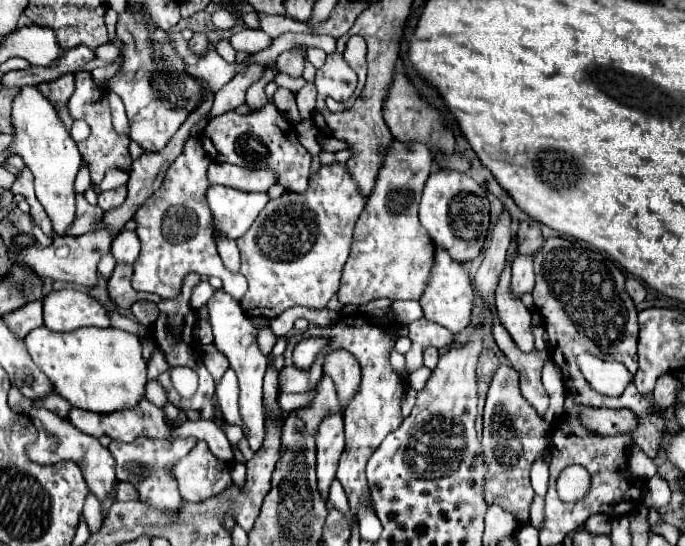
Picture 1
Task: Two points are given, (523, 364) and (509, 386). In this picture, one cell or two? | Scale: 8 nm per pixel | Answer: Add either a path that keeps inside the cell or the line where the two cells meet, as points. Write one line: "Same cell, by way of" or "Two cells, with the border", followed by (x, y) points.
Two cells, with the border (511, 366), (519, 374), (520, 390), (524, 398), (534, 407), (538, 415), (544, 419)

